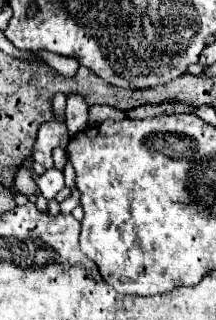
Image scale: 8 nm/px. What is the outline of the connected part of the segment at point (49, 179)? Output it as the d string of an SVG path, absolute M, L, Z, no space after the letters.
M56 168L46 170L40 178L38 178L38 188L44 194L46 200L52 200L62 188L64 188L64 174Z

